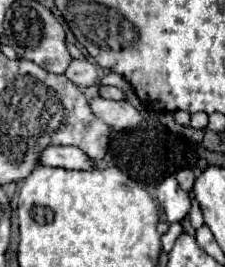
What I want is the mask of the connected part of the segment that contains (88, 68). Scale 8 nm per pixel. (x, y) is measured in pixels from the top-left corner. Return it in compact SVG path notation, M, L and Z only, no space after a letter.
M74 59L66 71L66 77L78 87L92 87L98 83L98 69L88 59Z

